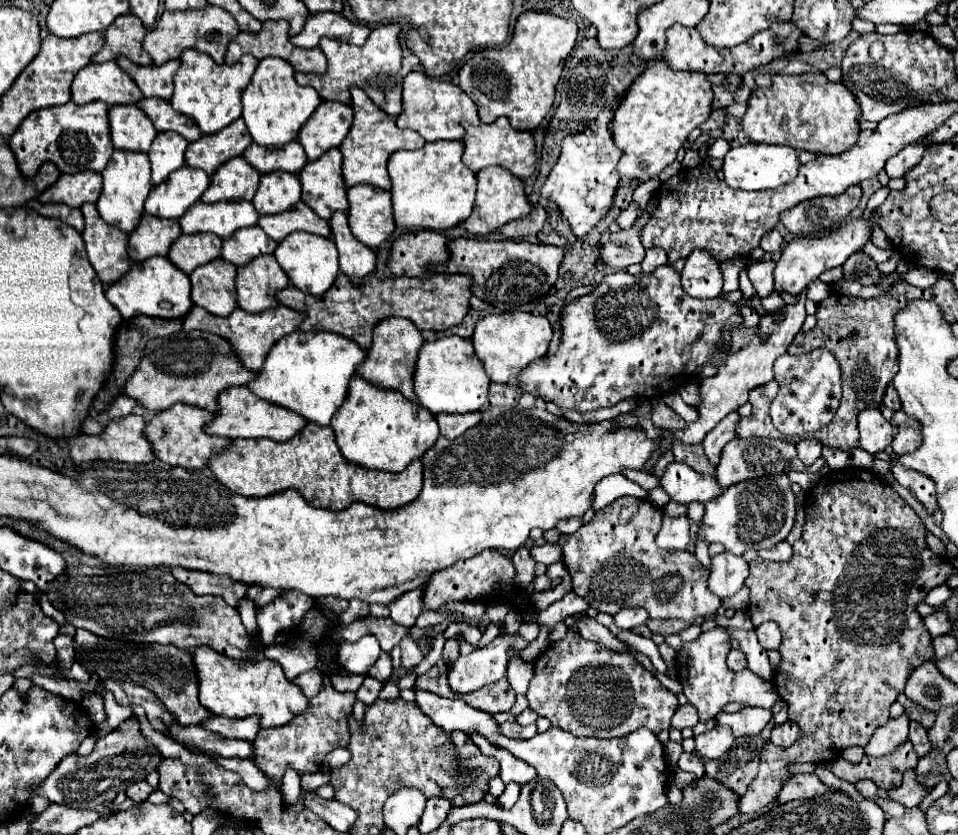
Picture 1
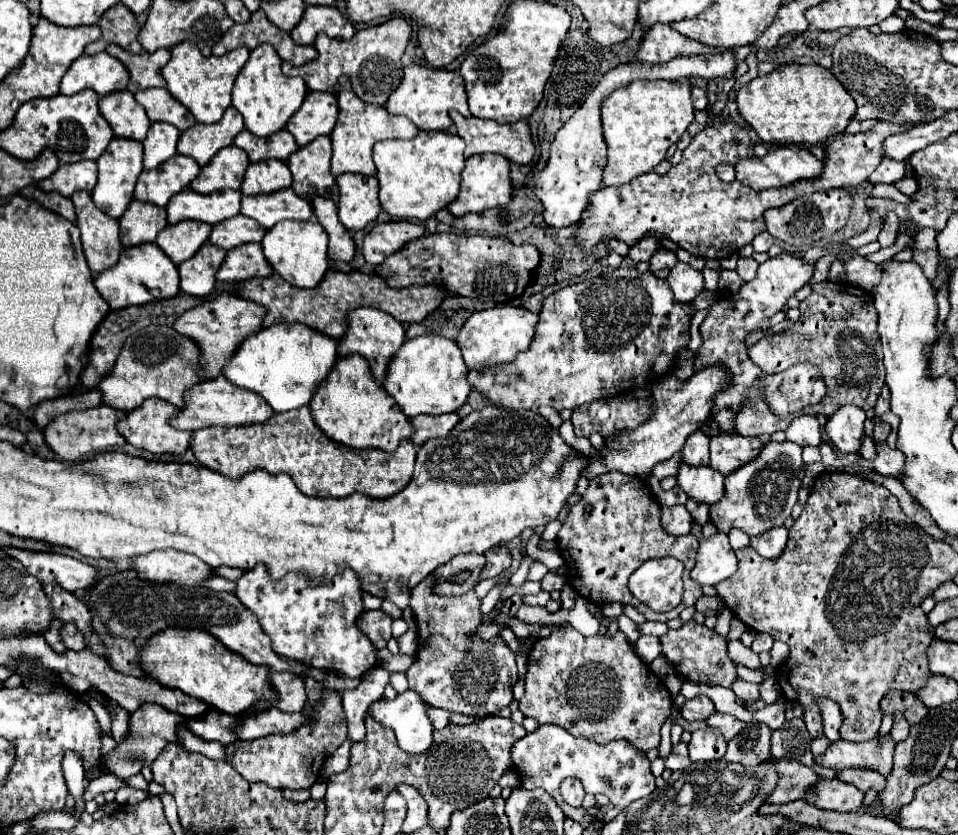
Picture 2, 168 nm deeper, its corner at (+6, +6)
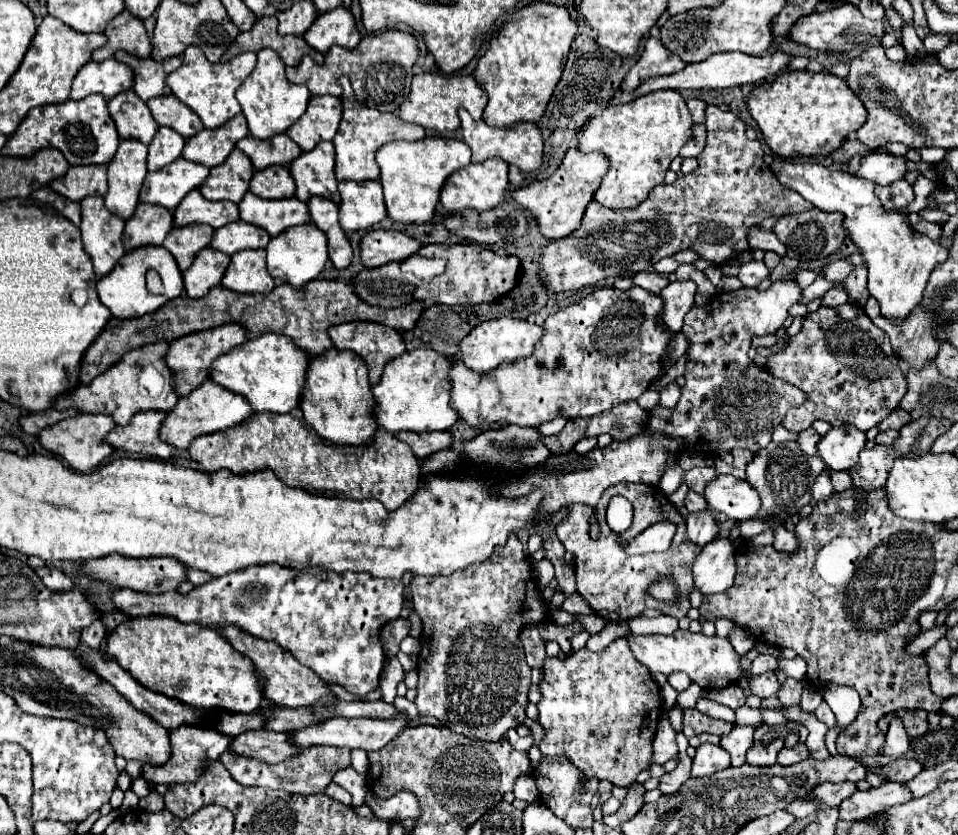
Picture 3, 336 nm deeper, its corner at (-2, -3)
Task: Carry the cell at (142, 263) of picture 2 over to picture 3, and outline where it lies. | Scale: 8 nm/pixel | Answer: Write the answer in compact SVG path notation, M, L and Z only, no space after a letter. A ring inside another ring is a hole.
M146 246L146 250L132 250L124 254L122 262L118 262L118 266L110 274L106 274L106 278L98 280L96 290L98 290L100 300L108 306L108 310L116 318L136 318L136 316L158 310L158 306L164 306L164 302L170 302L172 298L178 298L184 290L184 280L182 280L182 272L178 270L174 258L170 258L168 250L164 250L162 246ZM148 270L156 270L160 274L162 284L164 284L164 294L154 296L146 290Z

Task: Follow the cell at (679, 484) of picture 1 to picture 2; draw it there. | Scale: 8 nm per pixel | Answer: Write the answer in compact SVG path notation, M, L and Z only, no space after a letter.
M682 463L676 479L678 479L680 489L688 497L694 497L694 499L708 503L708 505L714 505L726 493L724 475L718 473L716 469L710 469L710 467L690 467L690 465Z

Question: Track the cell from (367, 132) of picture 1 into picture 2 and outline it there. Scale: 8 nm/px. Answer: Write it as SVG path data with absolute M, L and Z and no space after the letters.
M340 77L340 91L338 91L338 121L330 133L332 139L332 175L338 177L342 173L362 173L362 175L376 175L376 165L372 161L372 147L376 141L382 139L412 139L418 133L418 127L402 115L390 115L384 107L368 105L360 97L354 95L350 81Z

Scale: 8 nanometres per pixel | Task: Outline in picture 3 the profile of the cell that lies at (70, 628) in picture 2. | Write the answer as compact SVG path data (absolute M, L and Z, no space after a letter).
M96 620L96 622L92 622L88 628L82 630L82 638L80 638L80 640L82 640L86 646L90 646L90 648L100 648L100 644L102 644L102 640L104 640L104 634L106 634L104 624L102 624L100 620Z

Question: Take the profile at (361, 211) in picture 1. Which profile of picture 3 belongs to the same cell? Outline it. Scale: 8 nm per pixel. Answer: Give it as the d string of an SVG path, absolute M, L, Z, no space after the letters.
M340 182L340 226L344 232L368 230L386 218L380 182Z

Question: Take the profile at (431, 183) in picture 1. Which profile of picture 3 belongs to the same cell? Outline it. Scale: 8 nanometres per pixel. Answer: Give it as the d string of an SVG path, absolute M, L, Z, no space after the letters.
M426 136L418 142L388 142L376 154L380 166L380 184L384 186L384 202L388 216L402 224L426 224L436 214L440 192L450 174L470 164L470 148L456 138Z

